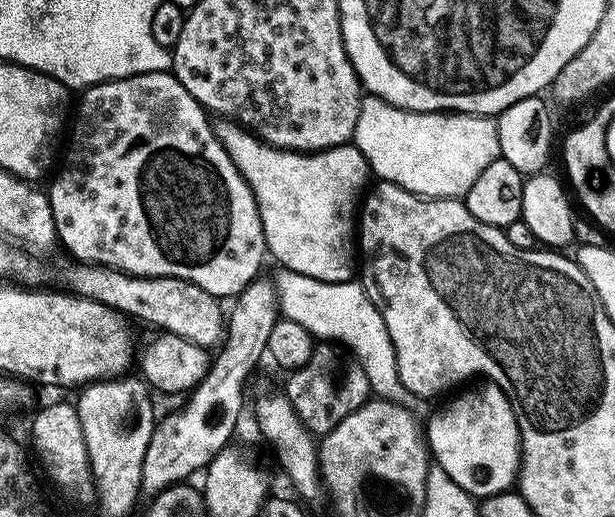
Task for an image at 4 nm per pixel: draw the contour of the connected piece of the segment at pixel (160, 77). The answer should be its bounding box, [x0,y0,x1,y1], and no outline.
[46,70,266,298]

